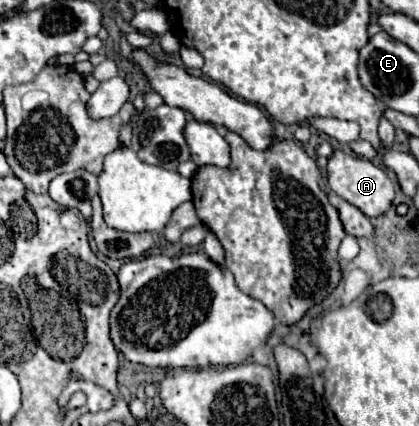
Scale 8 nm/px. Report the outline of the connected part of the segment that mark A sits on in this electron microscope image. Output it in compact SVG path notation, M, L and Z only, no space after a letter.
M334 150L334 154L328 158L326 170L328 170L328 184L330 184L330 188L338 196L348 200L356 208L360 208L366 216L370 216L370 218L380 216L392 206L394 184L388 178L388 174L382 168L374 166L370 160L360 158L356 154L348 154L344 150Z

